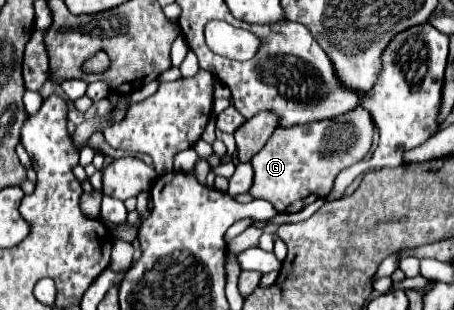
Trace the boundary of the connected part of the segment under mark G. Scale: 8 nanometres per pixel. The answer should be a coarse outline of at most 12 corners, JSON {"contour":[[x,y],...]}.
{"contour":[[365,109],[277,127],[253,199],[299,213],[373,143]]}

